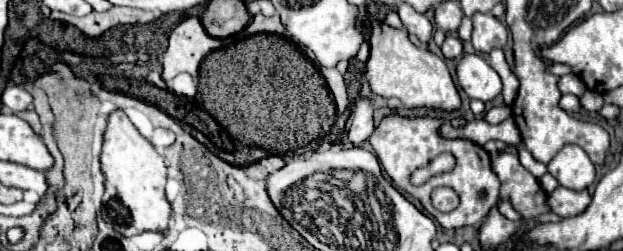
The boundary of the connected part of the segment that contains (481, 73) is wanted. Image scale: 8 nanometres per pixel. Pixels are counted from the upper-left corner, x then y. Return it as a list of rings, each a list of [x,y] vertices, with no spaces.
[[[463,55],[457,63],[457,83],[471,99],[491,101],[501,91],[501,77],[479,55]]]

